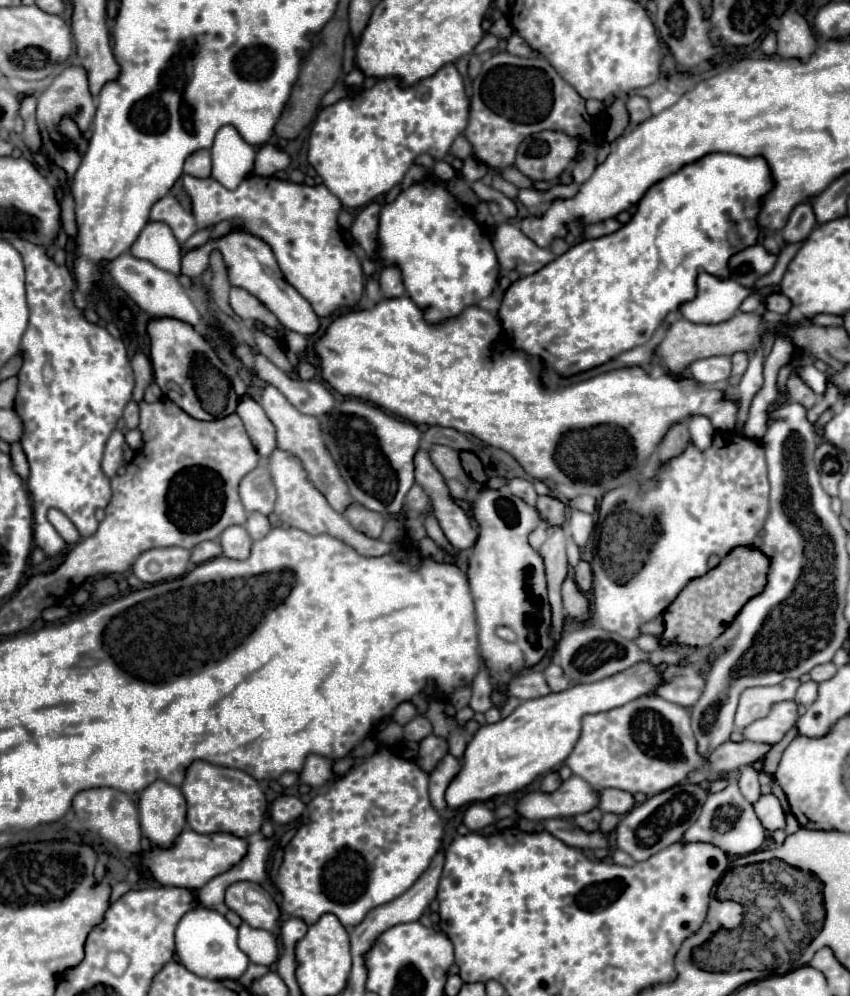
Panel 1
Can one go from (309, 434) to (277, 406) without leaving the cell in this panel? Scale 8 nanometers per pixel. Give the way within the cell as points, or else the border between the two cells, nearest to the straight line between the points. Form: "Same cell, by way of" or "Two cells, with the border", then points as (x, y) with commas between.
Same cell, by way of (294, 418)

